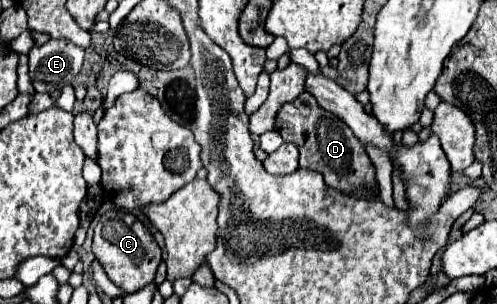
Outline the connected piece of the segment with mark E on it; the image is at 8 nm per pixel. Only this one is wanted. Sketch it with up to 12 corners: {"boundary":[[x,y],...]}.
{"boundary":[[47,40],[29,50],[35,92],[73,84],[83,48]]}

